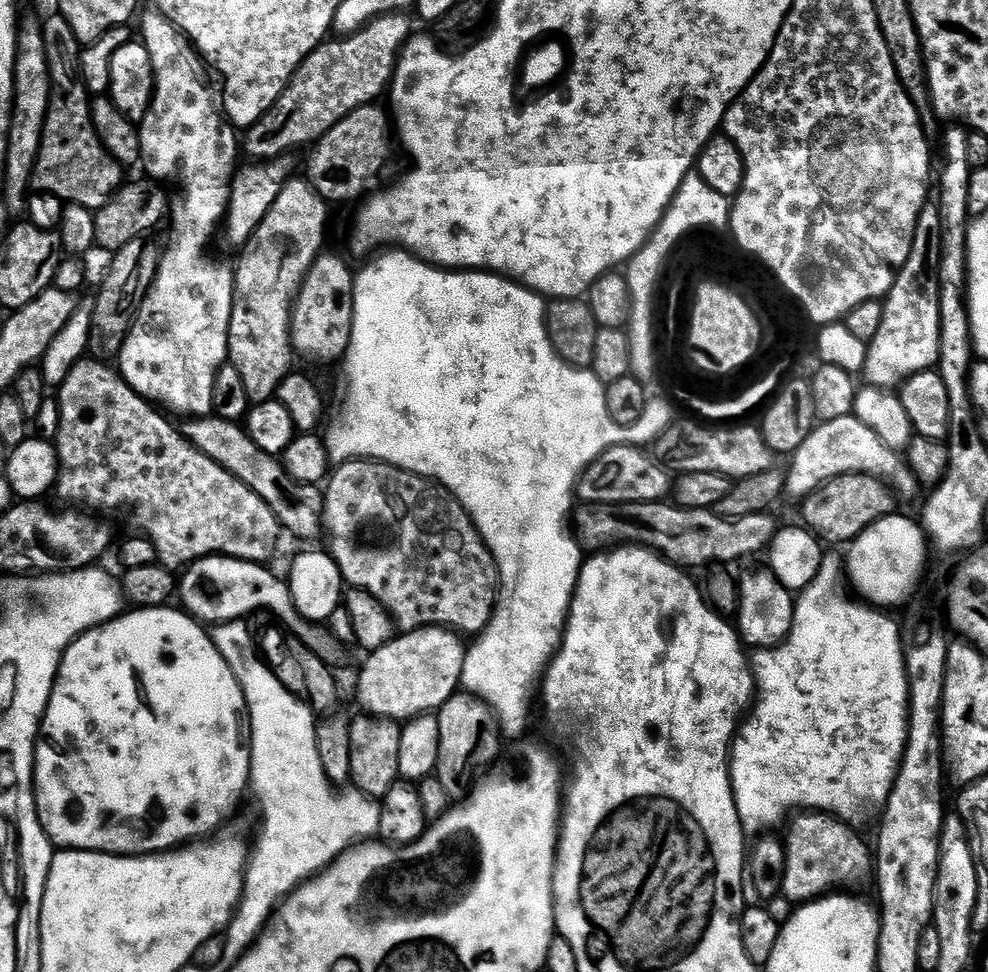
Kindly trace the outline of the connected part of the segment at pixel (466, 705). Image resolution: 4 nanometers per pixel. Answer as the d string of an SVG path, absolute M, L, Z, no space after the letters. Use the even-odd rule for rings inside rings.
M464 690L457 691L455 696L438 709L436 721L438 722L438 762L434 775L442 782L449 797L456 798L469 791L470 780L464 777L468 768L476 768L479 764L491 765L501 755L499 754L500 740L502 741L500 721L487 704Z

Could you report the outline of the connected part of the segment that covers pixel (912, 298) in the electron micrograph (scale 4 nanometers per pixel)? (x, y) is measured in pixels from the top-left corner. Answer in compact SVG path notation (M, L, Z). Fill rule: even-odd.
M935 203L925 204L914 230L910 258L897 271L896 281L883 301L882 327L866 345L864 376L874 388L896 390L914 374L937 367L940 359L940 255L942 218Z

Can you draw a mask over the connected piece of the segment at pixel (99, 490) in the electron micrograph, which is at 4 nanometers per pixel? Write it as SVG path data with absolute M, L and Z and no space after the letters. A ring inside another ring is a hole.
M85 358L79 360L70 370L70 374L66 374L64 383L59 385L58 399L60 402L60 429L54 441L56 446L56 456L60 459L60 475L56 477L55 495L60 495L64 500L77 500L77 505L88 506L84 504L93 504L96 508L133 508L137 512L136 520L141 524L143 535L152 541L152 545L156 548L156 555L159 563L165 568L173 570L183 569L192 563L193 560L201 560L204 556L233 556L239 560L255 560L257 562L268 562L268 559L276 552L276 543L282 537L282 529L275 514L270 510L270 506L266 506L266 502L262 502L262 498L258 498L258 494L254 494L254 490L250 490L250 486L246 486L238 478L234 478L234 474L230 474L225 468L220 468L218 462L214 462L210 458L206 458L206 454L202 454L193 446L189 440L184 437L183 431L179 427L175 428L169 417L163 411L157 410L143 396L138 395L135 390L125 382L123 376L115 367L109 366L107 363L101 362L95 358Z

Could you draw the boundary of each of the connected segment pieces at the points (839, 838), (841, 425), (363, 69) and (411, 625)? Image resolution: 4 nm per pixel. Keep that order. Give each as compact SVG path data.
M800 814L791 824L792 829L784 840L786 878L782 895L786 898L794 902L811 902L833 890L856 890L852 888L873 879L873 849L869 841L867 844L856 833L859 831L853 825L827 814Z
M855 414L817 423L812 433L802 442L802 446L791 453L790 460L792 469L787 469L784 492L792 495L796 502L803 501L805 496L817 492L822 485L834 478L859 472L876 476L896 490L901 488L904 492L912 492L918 488L901 453L886 446L886 442L882 442L882 438L878 438L878 434L874 434L874 430L870 430L870 426L866 426L866 422L862 422Z
M404 14L378 16L352 36L319 44L298 66L278 102L247 129L248 152L252 155L249 157L263 162L291 153L291 148L303 144L315 145L346 114L379 101L379 96L389 91L396 61L414 32L406 17Z
M353 458L341 463L337 468L340 469L337 472L335 469L331 473L324 492L324 523L327 535L332 535L330 554L336 560L340 573L344 576L345 585L361 588L370 594L374 594L374 598L378 598L378 602L382 602L382 606L392 615L392 619L396 621L397 629L401 633L433 626L451 628L460 634L465 634L464 632L472 632L471 634L483 632L490 622L492 609L496 606L498 595L496 559L492 557L490 550L484 545L484 540L480 537L475 522L466 514L464 507L453 498L452 493L440 487L435 480L427 480L425 476L416 476L412 472L396 468L393 464L382 464L379 460Z

